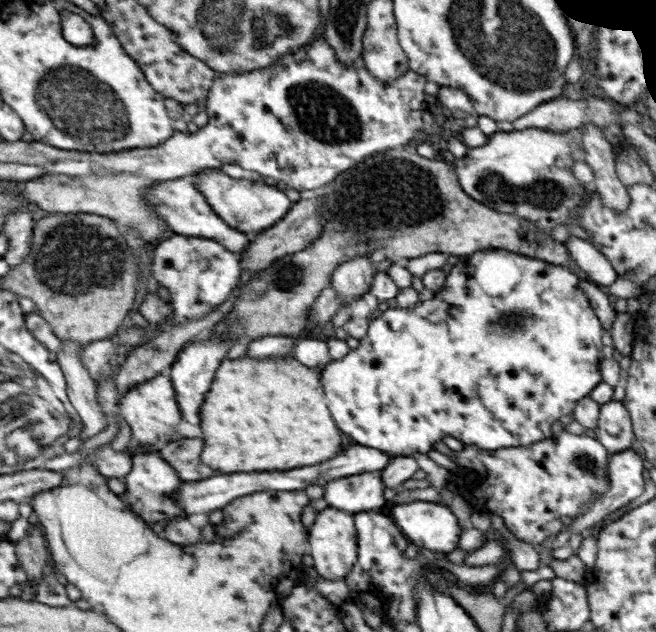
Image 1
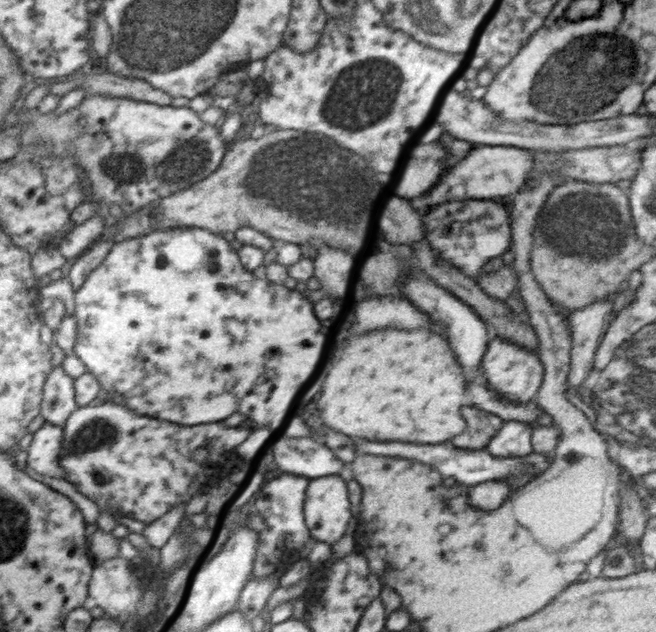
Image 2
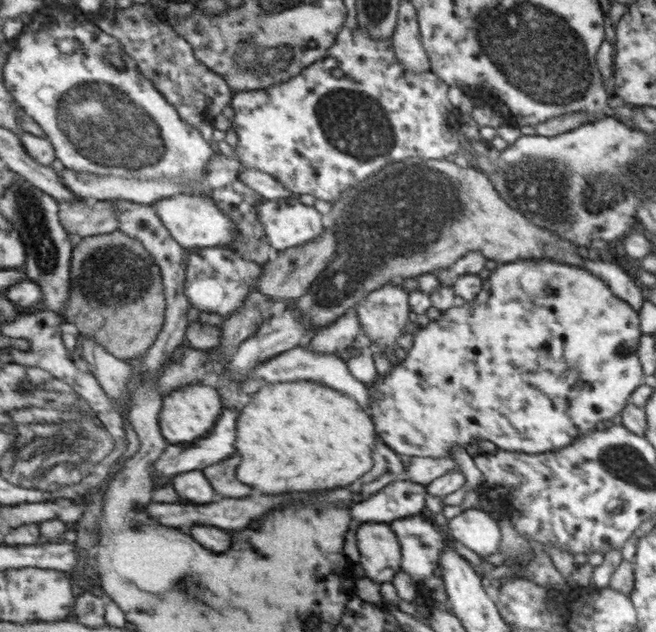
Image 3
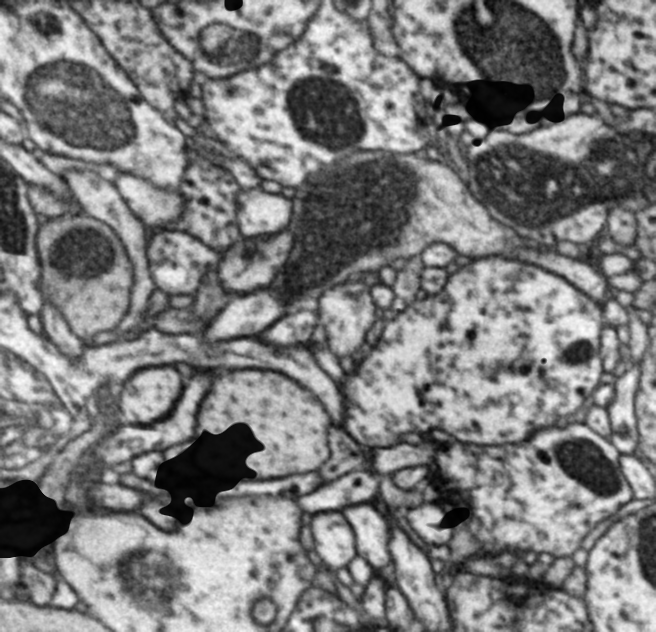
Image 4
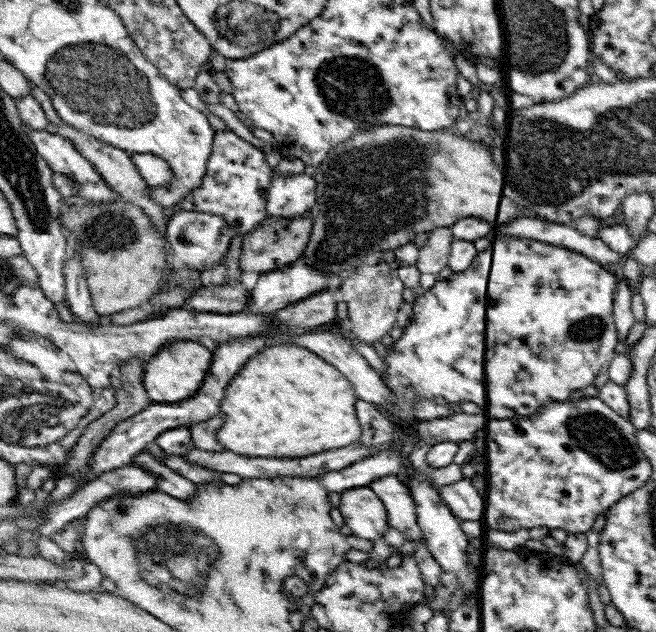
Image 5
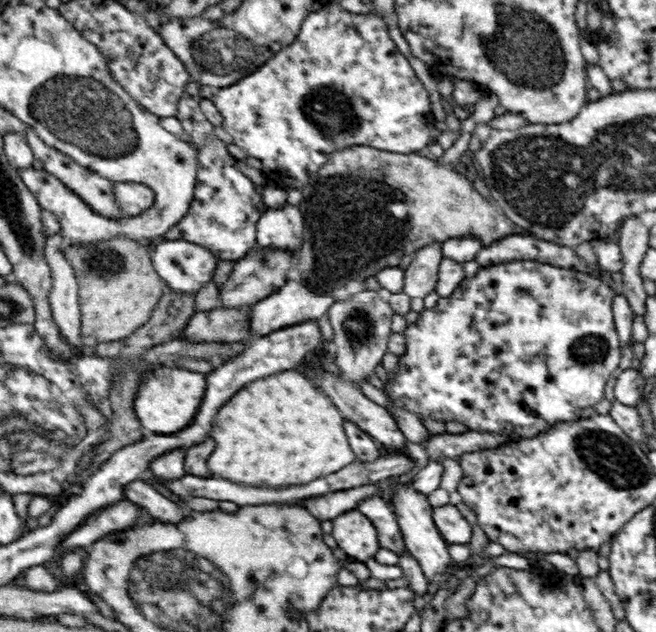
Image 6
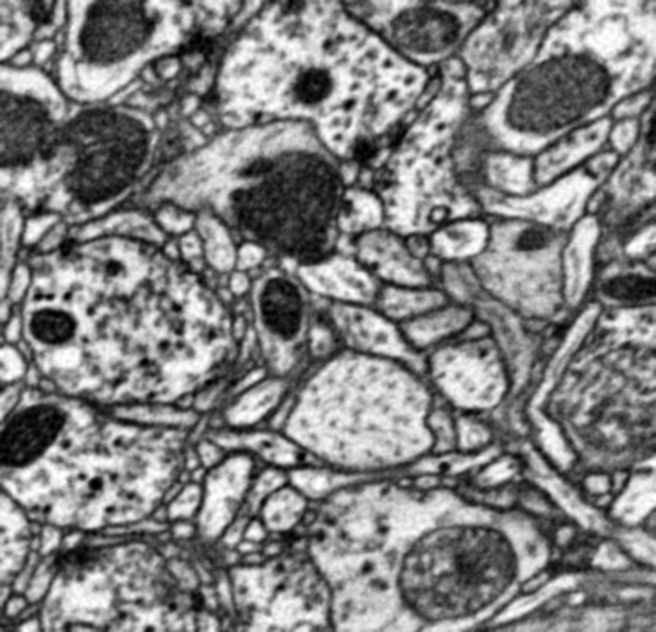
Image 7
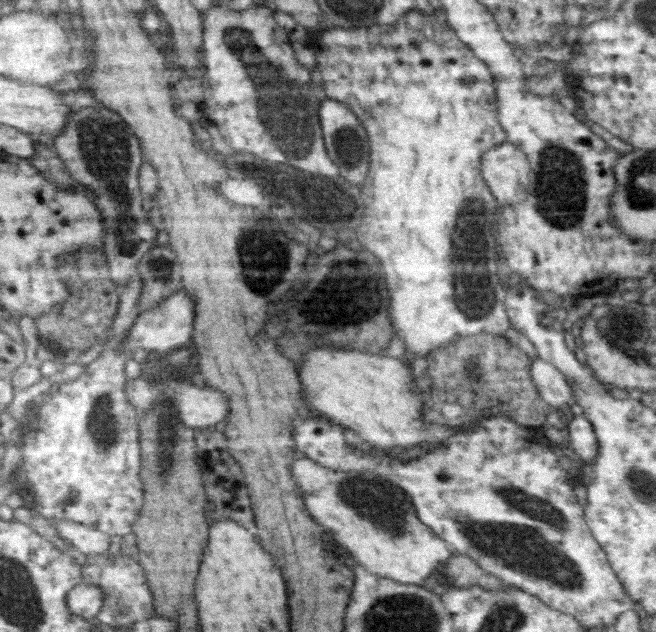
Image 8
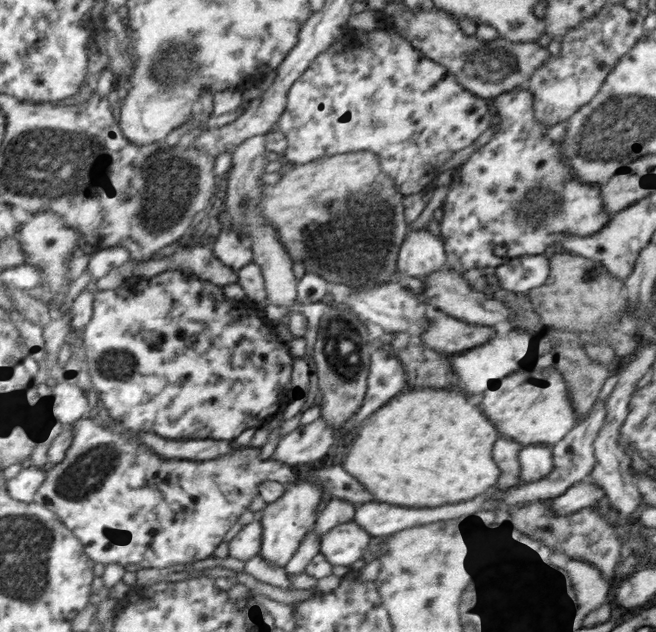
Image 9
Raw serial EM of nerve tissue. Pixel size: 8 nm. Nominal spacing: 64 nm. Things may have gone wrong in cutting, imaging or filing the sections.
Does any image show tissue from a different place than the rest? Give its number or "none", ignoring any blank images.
8

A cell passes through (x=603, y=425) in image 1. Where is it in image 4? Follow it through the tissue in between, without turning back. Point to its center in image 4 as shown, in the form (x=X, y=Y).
(x=623, y=420)

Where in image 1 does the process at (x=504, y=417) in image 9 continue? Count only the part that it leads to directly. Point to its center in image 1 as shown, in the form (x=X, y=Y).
(x=152, y=409)

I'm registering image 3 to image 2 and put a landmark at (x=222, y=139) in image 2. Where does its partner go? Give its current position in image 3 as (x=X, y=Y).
(x=493, y=167)

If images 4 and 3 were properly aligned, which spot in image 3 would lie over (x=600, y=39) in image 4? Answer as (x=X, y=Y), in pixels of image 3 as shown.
(x=626, y=40)

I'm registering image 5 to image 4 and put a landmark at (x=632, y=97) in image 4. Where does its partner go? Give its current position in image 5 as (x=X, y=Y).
(x=642, y=70)

